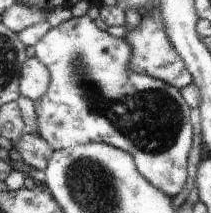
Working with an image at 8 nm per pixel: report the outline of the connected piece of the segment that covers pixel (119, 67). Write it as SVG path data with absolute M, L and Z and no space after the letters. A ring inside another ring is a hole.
M72 16L49 31L34 45L35 57L47 67L50 82L45 95L34 103L38 134L54 150L63 150L87 142L106 143L129 152L137 169L159 190L171 197L181 191L187 179L187 157L193 141L189 107L179 88L130 71L132 49L125 38L116 38L102 31L87 16Z

